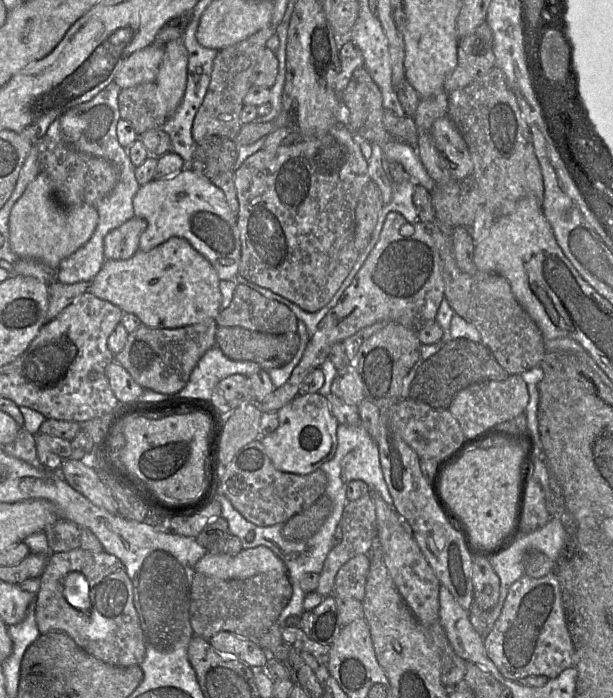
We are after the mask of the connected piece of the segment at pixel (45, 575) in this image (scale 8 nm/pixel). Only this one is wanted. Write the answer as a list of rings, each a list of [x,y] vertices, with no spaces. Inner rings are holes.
[[[81,547],[67,552],[48,555],[47,564],[40,576],[40,588],[35,595],[35,620],[41,634],[61,631],[84,651],[114,666],[139,666],[146,655],[146,641],[140,627],[133,602],[132,582],[123,563],[114,555],[96,553]]]

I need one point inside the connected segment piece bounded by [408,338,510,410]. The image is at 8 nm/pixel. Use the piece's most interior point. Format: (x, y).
(459, 363)

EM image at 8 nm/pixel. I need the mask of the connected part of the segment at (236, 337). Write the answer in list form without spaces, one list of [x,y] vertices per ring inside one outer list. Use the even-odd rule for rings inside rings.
[[[218,326],[215,341],[229,359],[256,362],[261,369],[270,370],[291,362],[299,348],[300,338],[297,332],[271,334],[237,326]]]

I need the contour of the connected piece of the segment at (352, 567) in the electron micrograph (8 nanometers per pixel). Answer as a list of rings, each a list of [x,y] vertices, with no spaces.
[[[358,554],[350,558],[342,565],[336,575],[333,595],[362,601],[365,595],[369,567],[368,554]]]

